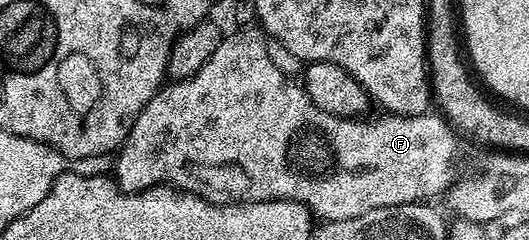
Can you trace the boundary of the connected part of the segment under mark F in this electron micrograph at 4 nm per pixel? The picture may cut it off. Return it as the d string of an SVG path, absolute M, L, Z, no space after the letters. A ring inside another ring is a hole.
M259 25L232 32L221 37L214 56L192 78L161 86L138 112L138 120L114 154L114 181L121 190L136 194L163 184L217 204L285 198L302 204L325 222L354 220L354 216L374 212L374 208L436 200L432 198L447 191L457 135L439 113L402 116L384 112L381 118L367 120L330 116L315 106L299 81L291 82L291 77L276 67L269 39Z

